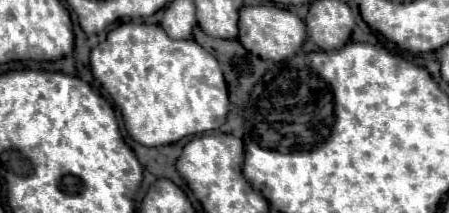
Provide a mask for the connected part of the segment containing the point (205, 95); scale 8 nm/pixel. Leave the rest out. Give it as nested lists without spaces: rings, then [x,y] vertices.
[[[123,23],[109,31],[107,39],[91,51],[91,71],[95,79],[107,89],[115,105],[121,109],[129,135],[145,147],[177,143],[183,137],[215,131],[227,121],[227,83],[217,59],[193,39],[175,41],[167,37],[167,33],[159,25]]]

